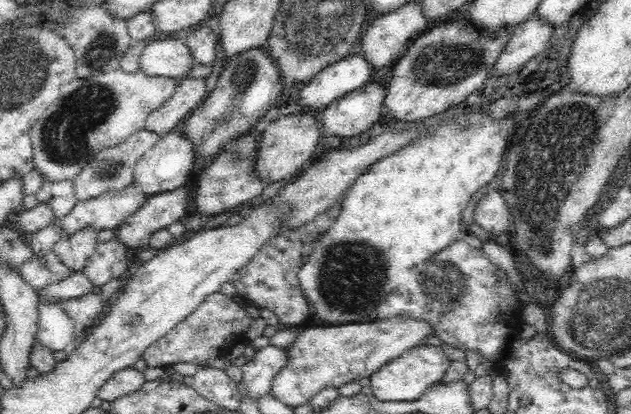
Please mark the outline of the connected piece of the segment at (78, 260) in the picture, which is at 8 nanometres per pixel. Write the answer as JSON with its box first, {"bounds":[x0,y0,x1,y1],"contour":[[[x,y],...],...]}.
{"bounds":[53,227,99,272],"contour":[[[90,227],[88,229],[80,230],[78,233],[75,233],[70,237],[66,235],[54,246],[53,252],[56,254],[60,262],[66,265],[68,269],[78,272],[83,271],[86,262],[92,255],[94,255],[99,244],[98,231],[94,231],[94,229]]]}

